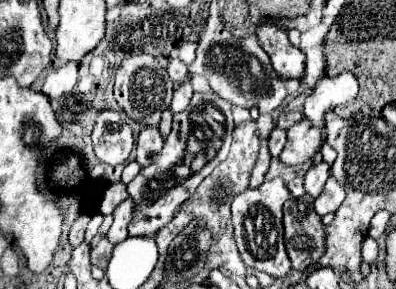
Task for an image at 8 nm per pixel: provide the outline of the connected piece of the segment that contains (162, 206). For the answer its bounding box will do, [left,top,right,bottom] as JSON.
[128,93,232,237]

